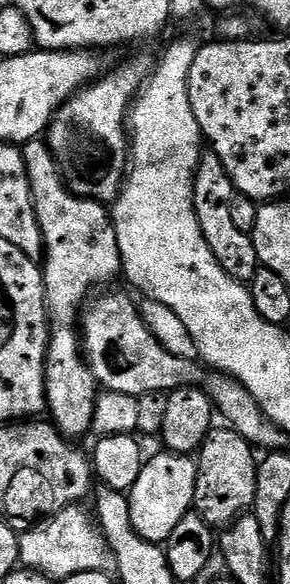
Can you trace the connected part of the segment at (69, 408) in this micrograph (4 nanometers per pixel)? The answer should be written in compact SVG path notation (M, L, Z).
M43 139L28 141L23 145L22 151L28 175L28 186L32 191L32 206L36 211L38 226L42 230L44 239L42 253L44 300L48 303L48 323L50 325L48 367L46 369L46 408L49 413L52 411L51 423L59 428L65 437L76 438L72 436L84 436L92 432L92 419L98 395L96 378L92 375L92 370L82 351L82 336L78 331L78 321L89 299L88 291L98 287L99 284L110 283L121 271L118 238L112 225L109 209L101 201L87 200L69 192L68 187L60 178L60 169L56 166L56 159L52 157L52 151Z

